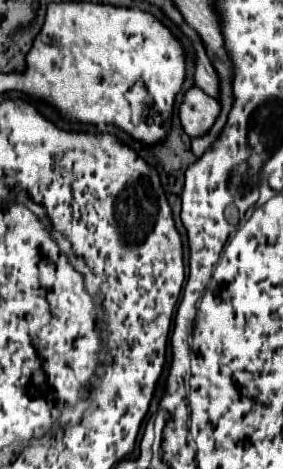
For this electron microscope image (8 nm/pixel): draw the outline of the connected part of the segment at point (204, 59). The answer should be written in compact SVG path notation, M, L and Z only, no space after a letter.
M188 35L192 41L194 41L194 49L196 49L196 85L202 87L202 91L210 93L210 97L218 99L220 95L220 87L218 87L218 77L216 77L216 69L212 67L210 63L210 57L206 55L204 47L202 47L202 41L200 37L194 37L194 35Z

